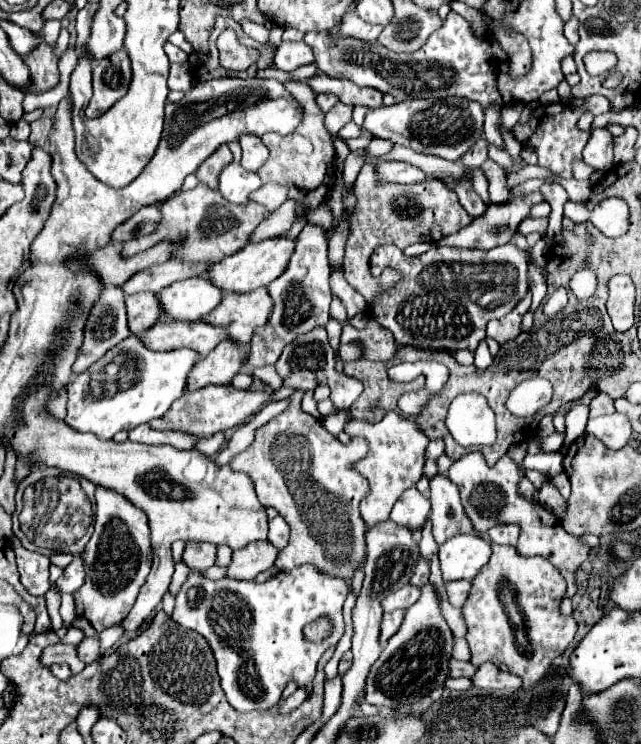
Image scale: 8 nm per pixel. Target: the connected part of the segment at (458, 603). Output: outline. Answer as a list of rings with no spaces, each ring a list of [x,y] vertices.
[[[453,581],[453,583],[445,583],[447,587],[447,595],[453,607],[463,607],[465,597],[469,595],[471,589],[471,581]]]

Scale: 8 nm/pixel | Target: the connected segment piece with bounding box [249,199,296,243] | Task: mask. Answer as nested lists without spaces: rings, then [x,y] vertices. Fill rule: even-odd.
[[[287,199],[277,210],[270,213],[251,234],[249,242],[256,243],[264,239],[282,235],[289,230],[295,219],[296,203]]]

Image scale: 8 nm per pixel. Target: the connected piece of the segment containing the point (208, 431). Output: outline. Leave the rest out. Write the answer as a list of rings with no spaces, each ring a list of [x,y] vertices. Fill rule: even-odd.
[[[207,385],[207,387],[201,387],[193,393],[183,393],[171,405],[169,413],[165,413],[165,417],[157,419],[157,425],[153,429],[183,431],[183,433],[197,435],[197,437],[209,437],[209,435],[215,435],[219,431],[227,431],[227,429],[243,425],[247,421],[247,417],[251,417],[253,413],[257,413],[263,407],[263,401],[287,399],[287,397],[291,397],[293,391],[295,389],[281,387],[279,391],[273,391],[271,395],[267,395],[263,391],[239,391],[239,389],[233,389],[233,385]],[[189,407],[193,407],[193,413],[187,413]]]

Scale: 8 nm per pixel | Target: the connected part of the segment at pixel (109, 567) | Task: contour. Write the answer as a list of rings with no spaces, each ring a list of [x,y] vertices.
[[[97,487],[95,503],[95,533],[83,551],[87,577],[85,585],[73,595],[79,617],[87,617],[99,633],[127,617],[150,573],[152,556],[147,551],[151,547],[148,519],[141,509],[105,487]]]

